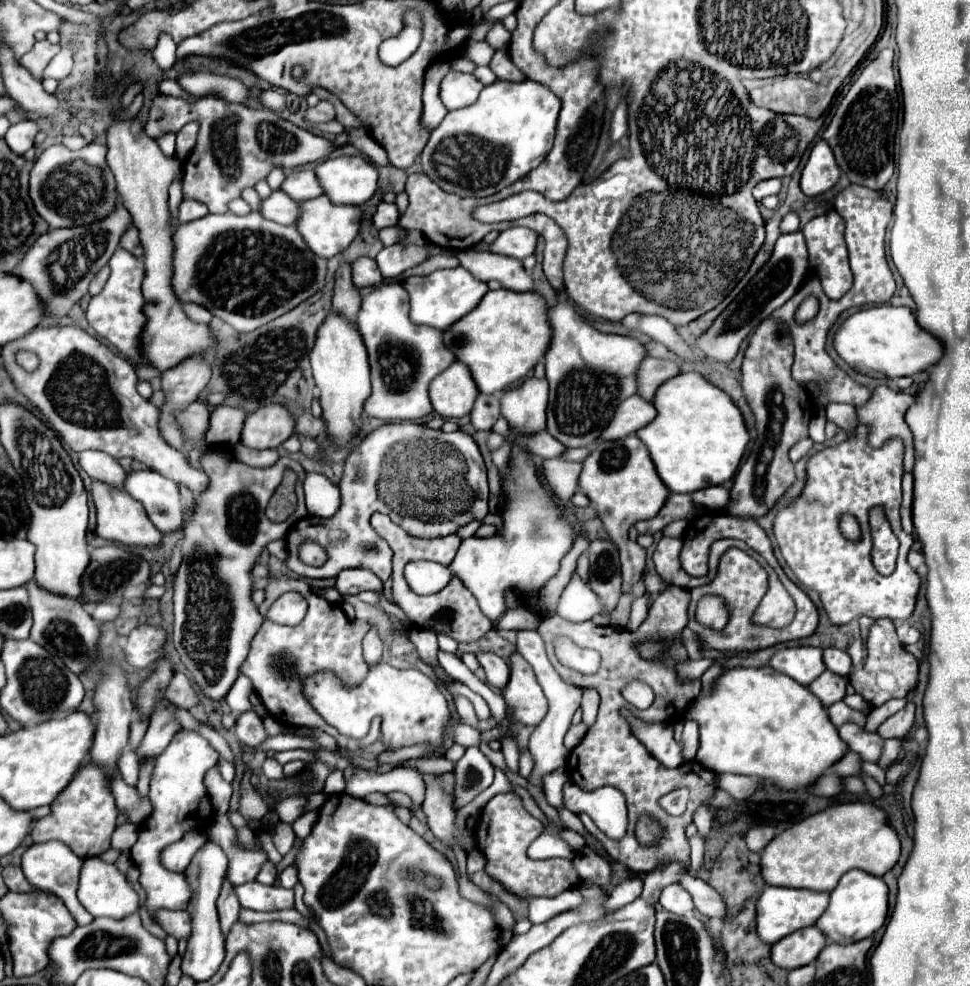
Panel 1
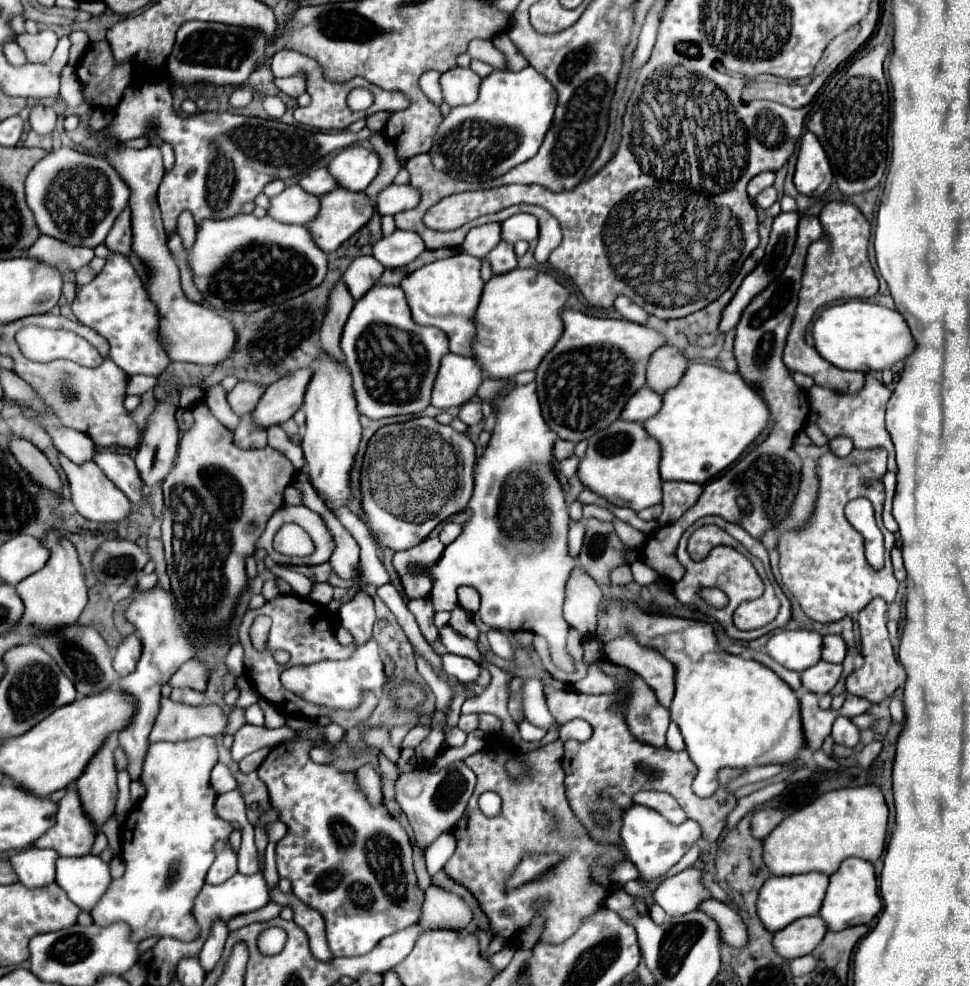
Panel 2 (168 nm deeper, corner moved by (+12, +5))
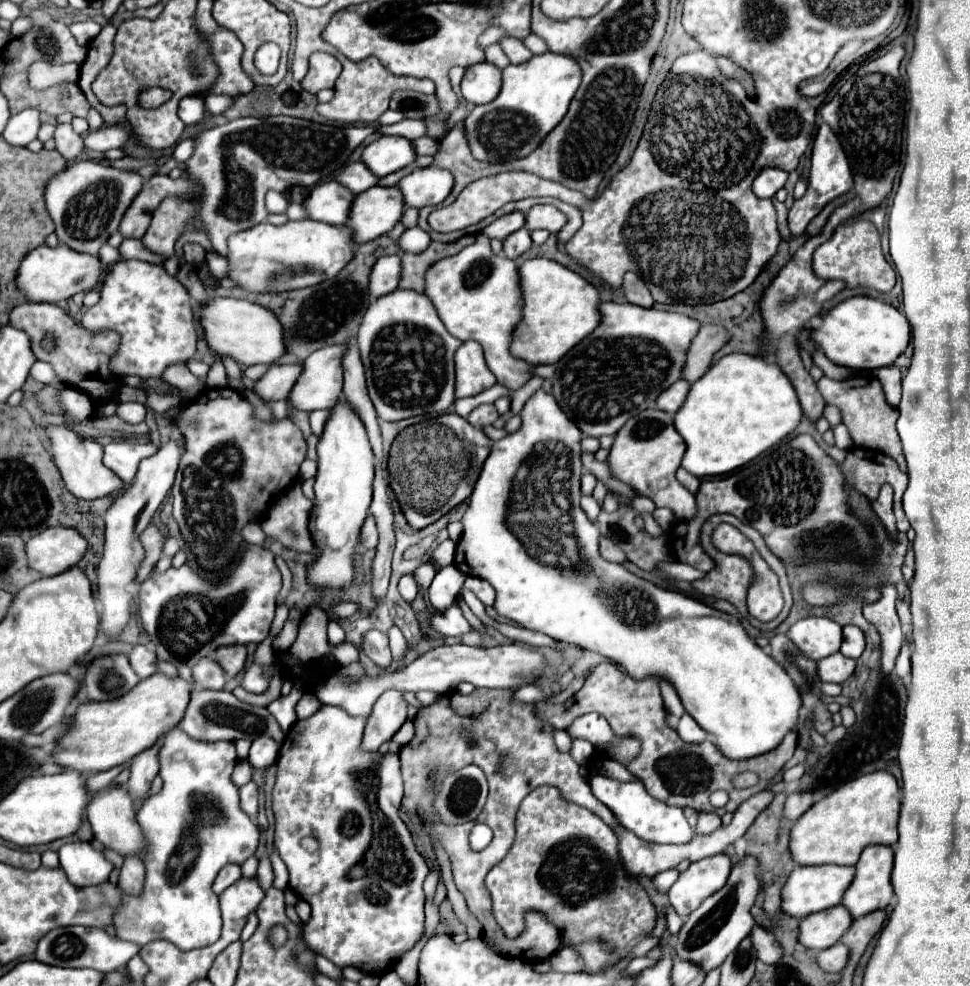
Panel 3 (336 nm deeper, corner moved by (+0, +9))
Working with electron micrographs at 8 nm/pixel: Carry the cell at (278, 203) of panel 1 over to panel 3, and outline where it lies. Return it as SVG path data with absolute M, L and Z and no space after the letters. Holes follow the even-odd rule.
M332 179L312 187L310 195L304 199L304 207L310 219L330 225L344 225L348 221L352 201L354 193L350 193L350 189Z

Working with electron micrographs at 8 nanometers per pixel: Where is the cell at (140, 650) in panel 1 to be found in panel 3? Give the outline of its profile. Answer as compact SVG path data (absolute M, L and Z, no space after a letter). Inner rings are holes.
M136 645L132 649L132 653L128 655L128 659L130 659L130 665L132 665L132 669L136 671L136 675L140 679L146 679L146 677L150 677L158 671L156 653L146 645Z

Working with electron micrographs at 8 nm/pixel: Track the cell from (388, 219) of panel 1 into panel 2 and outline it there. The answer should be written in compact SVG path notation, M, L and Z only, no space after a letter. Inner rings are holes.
M388 185L376 197L376 211L380 215L396 215L418 205L420 193L410 185Z

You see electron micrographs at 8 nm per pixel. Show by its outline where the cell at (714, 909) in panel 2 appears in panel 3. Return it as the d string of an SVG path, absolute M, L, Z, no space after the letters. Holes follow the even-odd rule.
M762 927L752 929L752 943L758 951L758 959L766 965L776 965L782 959L782 945L776 941L776 937Z

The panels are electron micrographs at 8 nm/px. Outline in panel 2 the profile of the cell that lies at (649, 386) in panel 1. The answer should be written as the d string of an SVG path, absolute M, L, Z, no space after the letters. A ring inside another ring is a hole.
M664 345L662 349L656 349L648 361L646 387L654 389L656 393L664 393L680 381L686 367L688 359L676 347Z

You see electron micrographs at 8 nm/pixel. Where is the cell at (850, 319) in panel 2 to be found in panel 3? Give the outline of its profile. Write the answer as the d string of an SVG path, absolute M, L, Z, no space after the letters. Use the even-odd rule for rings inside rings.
M852 297L832 307L822 317L822 325L812 331L810 339L832 363L848 369L878 369L892 365L904 353L910 341L910 323L888 303L870 297Z

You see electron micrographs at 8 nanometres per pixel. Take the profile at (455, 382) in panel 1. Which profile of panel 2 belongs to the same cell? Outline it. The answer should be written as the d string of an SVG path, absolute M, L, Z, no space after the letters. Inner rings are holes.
M448 353L442 357L442 365L434 381L432 405L438 409L460 407L476 395L482 381L482 369L472 357Z

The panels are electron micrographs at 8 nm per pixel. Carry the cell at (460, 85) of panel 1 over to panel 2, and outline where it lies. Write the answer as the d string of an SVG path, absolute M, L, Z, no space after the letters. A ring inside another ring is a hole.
M454 67L440 77L442 95L450 107L474 103L478 97L478 85L480 77L466 67Z

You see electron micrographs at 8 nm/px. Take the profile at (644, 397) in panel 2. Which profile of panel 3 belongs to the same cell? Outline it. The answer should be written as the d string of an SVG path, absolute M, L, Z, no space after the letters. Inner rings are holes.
M680 379L680 381L676 381L676 385L672 385L670 389L666 389L666 391L658 397L656 407L674 415L674 413L684 405L684 401L686 401L686 397L688 397L688 391L690 391L690 383L688 383L686 379Z

